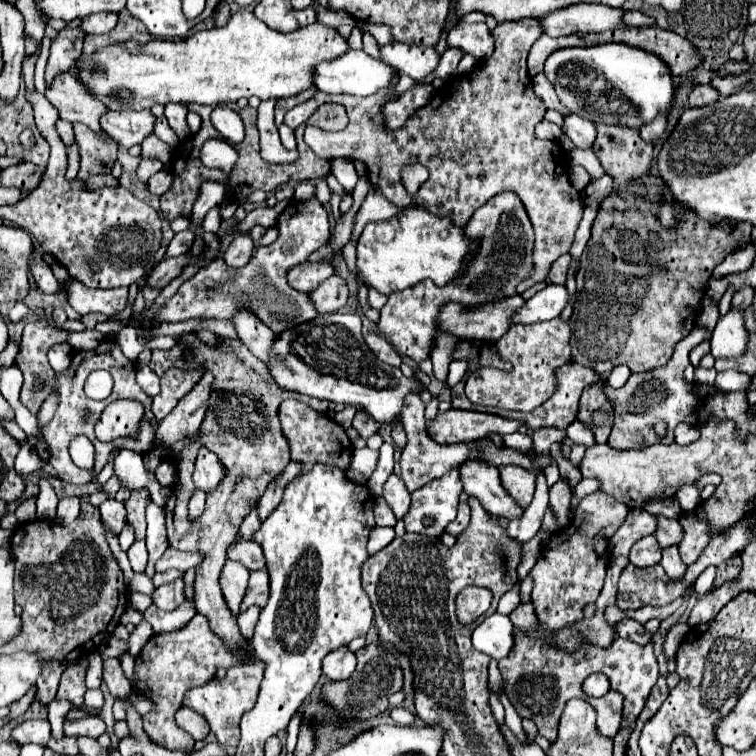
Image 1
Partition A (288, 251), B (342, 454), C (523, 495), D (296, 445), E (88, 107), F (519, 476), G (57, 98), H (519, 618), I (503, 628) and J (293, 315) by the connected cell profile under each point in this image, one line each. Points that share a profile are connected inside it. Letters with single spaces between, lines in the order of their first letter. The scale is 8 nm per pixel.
A J
B D
C F
E G
H
I

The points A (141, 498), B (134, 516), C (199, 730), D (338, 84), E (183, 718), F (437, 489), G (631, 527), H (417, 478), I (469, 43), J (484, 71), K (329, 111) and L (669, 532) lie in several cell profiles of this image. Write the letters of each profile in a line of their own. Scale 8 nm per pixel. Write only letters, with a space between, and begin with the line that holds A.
A B
C E
D
F
G
H
I
J
K
L

